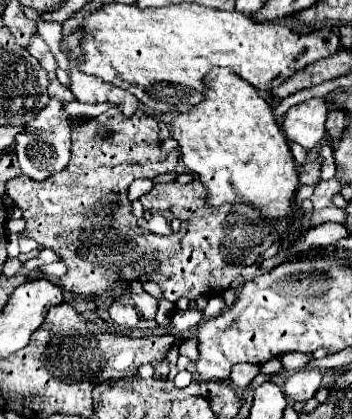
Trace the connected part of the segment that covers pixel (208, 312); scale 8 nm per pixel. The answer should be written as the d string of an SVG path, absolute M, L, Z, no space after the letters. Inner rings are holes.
M211 296L204 310L203 318L205 320L214 318L226 309L221 296Z

